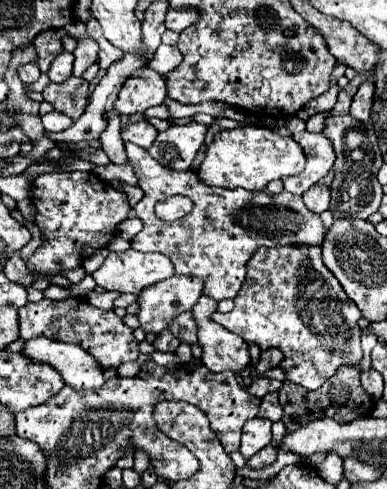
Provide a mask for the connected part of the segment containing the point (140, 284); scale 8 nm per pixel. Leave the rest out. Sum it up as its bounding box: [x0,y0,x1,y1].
[93,249,175,295]

